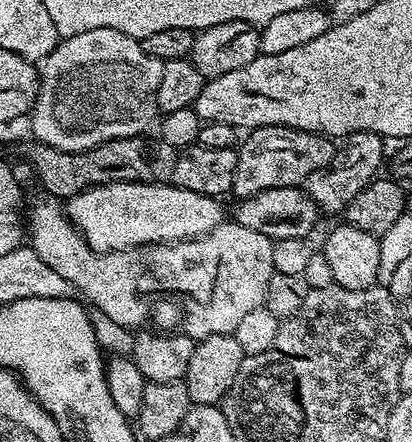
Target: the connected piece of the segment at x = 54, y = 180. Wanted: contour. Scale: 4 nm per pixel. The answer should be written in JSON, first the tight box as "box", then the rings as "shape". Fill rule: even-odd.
{"box":[27,134,178,198],"shape":[[[145,134],[119,137],[82,152],[64,152],[51,145],[33,142],[27,160],[37,172],[40,187],[45,187],[49,191],[46,193],[53,198],[77,196],[101,184],[163,184],[172,181],[178,149],[159,138],[148,140],[147,137]]]}

